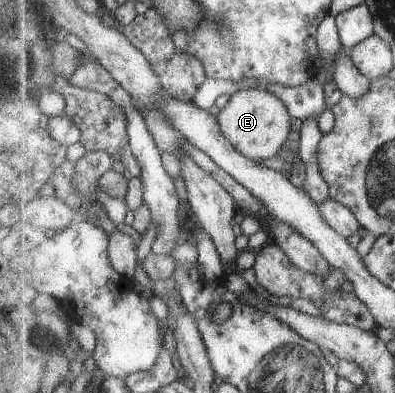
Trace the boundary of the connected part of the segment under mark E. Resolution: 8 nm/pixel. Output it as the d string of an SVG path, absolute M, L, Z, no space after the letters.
M261 89L237 91L219 110L217 118L226 139L230 139L230 143L233 143L242 155L261 163L278 155L278 151L286 145L292 127L292 116L285 101Z

